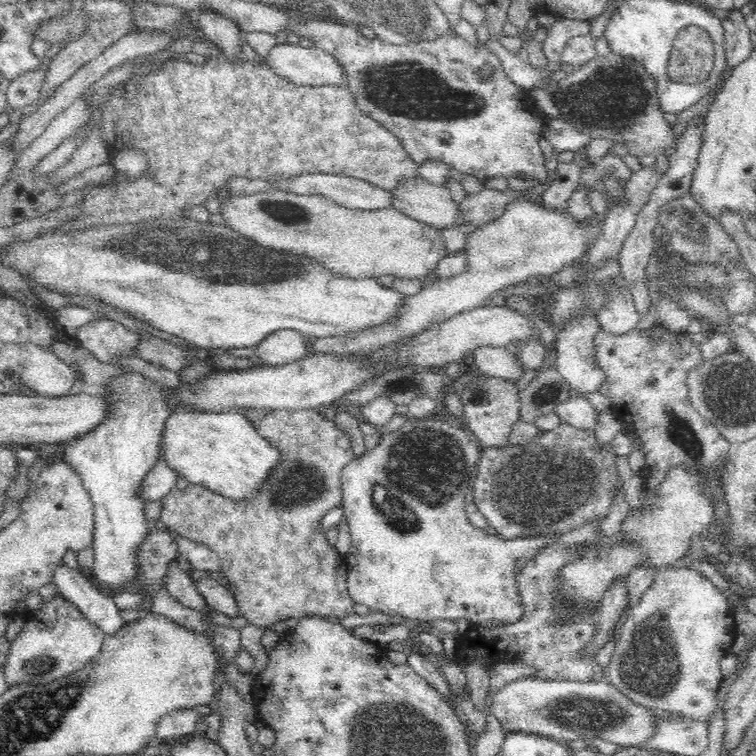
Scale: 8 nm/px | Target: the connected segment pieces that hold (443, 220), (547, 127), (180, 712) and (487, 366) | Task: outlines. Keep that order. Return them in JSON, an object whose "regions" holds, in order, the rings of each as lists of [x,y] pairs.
{"regions":[[[[416,176],[402,178],[390,191],[394,197],[392,207],[435,229],[450,228],[460,220],[460,207],[453,201],[452,191],[444,185],[435,185]]],[[[550,117],[550,120],[544,123],[543,137],[553,146],[553,160],[560,155],[560,152],[574,152],[579,156],[592,140],[587,134],[578,132],[571,124],[554,117]]],[[[197,708],[172,710],[156,724],[154,736],[162,738],[166,743],[179,740],[186,735],[190,736],[200,722],[199,714]]],[[[484,346],[471,354],[480,373],[488,377],[512,379],[512,381],[526,377],[523,365],[507,348]]]]}

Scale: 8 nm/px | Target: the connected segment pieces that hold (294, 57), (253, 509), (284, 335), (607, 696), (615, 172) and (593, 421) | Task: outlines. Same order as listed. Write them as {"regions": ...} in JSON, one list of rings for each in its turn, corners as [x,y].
{"regions":[[[[277,44],[266,57],[276,74],[300,86],[346,85],[344,67],[332,54],[313,46]]],[[[241,409],[268,443],[278,447],[282,462],[268,474],[261,492],[252,499],[234,501],[215,494],[201,485],[190,485],[185,490],[175,489],[162,500],[160,523],[175,534],[188,538],[216,552],[221,570],[227,576],[227,586],[239,604],[239,614],[248,624],[273,628],[281,620],[301,617],[328,616],[344,618],[354,614],[354,601],[347,589],[351,560],[340,556],[328,545],[326,535],[319,530],[321,518],[343,502],[341,474],[356,457],[347,434],[328,420],[321,409],[269,410]]],[[[291,328],[269,334],[254,348],[256,352],[254,352],[252,359],[260,366],[291,364],[309,354],[306,337]]],[[[519,678],[516,679],[515,681],[512,681],[511,683],[503,686],[493,697],[490,697],[488,695],[489,691],[487,692],[487,699],[485,700],[486,704],[486,713],[492,713],[494,714],[494,717],[496,717],[496,720],[500,721],[500,725],[502,725],[502,728],[506,732],[514,732],[514,733],[534,733],[535,735],[540,735],[541,737],[548,737],[550,739],[555,739],[558,742],[564,742],[564,741],[574,741],[574,740],[583,740],[583,741],[591,741],[595,738],[602,738],[602,740],[606,740],[606,742],[613,742],[614,744],[618,746],[638,746],[638,744],[642,744],[642,742],[646,742],[648,738],[652,738],[652,734],[654,734],[654,730],[656,730],[656,716],[654,715],[654,710],[649,709],[648,707],[642,706],[640,704],[636,704],[635,702],[632,702],[626,695],[622,694],[614,685],[609,680],[602,680],[598,682],[580,682],[580,681],[569,681],[569,680],[559,680],[559,681],[554,681],[554,680],[544,680],[544,679],[538,679],[538,678]]],[[[609,152],[595,163],[581,164],[580,182],[576,189],[584,186],[588,188],[594,181],[601,181],[604,177],[614,177],[618,181],[626,182],[632,174],[632,170],[627,167],[620,156]]],[[[578,394],[566,402],[554,406],[554,414],[561,417],[563,423],[578,429],[595,431],[599,422],[599,413],[588,401],[587,396]]]]}

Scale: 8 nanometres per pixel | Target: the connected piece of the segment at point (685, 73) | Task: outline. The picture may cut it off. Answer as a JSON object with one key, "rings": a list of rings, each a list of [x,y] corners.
{"rings":[[[695,25],[679,30],[672,44],[668,77],[677,83],[696,85],[710,76],[715,47],[706,29]]]}

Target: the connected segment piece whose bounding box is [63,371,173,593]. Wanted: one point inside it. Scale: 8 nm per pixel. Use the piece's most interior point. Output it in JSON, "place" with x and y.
{"place":[112,461]}

